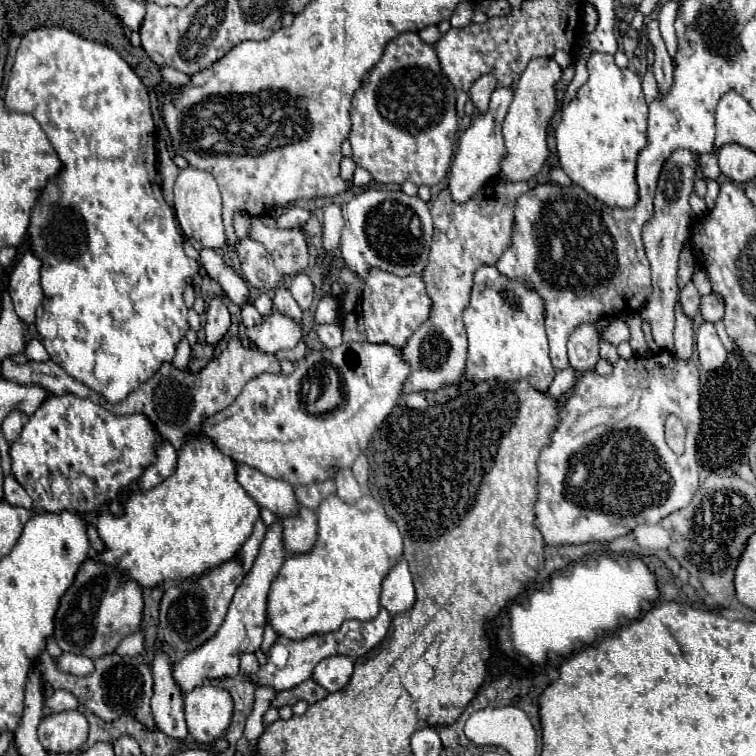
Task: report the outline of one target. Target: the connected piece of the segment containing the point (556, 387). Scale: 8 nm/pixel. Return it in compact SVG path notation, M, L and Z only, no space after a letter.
M568 367L568 369L562 369L562 371L556 371L556 377L554 377L554 383L550 385L550 389L548 389L548 397L550 399L562 399L570 389L572 389L572 385L574 385L574 381L576 381L576 373Z

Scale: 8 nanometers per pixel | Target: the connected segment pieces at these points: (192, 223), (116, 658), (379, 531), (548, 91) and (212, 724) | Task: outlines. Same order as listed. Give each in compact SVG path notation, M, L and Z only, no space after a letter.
M186 167L178 173L174 183L174 213L188 239L196 239L198 243L202 243L202 247L208 249L222 249L226 245L220 191L210 173L192 167Z
M42 653L38 659L38 669L42 673L42 679L48 681L54 689L64 689L70 691L80 705L90 709L96 717L102 721L114 721L120 715L132 715L136 721L144 723L146 729L154 731L156 723L152 719L150 711L150 699L152 699L152 669L142 661L140 655L128 657L128 655L102 655L94 659L94 673L86 677L76 677L70 673L64 673L56 667L54 659L48 653Z
M330 495L318 507L318 541L306 555L292 555L280 567L268 595L268 619L274 631L292 641L340 629L346 619L368 621L380 611L380 585L392 563L402 557L402 539L396 523L372 499L360 497L354 505Z
M532 59L524 73L520 75L518 83L514 85L514 99L510 103L510 109L506 113L502 135L506 145L506 157L500 163L500 179L508 183L516 181L528 181L540 173L548 159L548 147L546 147L546 125L552 119L556 111L556 93L554 83L560 79L562 69L554 63L554 59Z
M200 685L184 697L188 731L202 745L210 745L224 735L230 725L232 709L230 693L214 685Z

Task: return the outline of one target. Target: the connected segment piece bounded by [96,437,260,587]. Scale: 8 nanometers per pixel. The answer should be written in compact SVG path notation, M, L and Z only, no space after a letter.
M194 437L188 439L178 451L176 471L168 479L148 491L130 493L122 517L114 517L106 509L98 513L96 527L106 545L106 551L98 559L104 563L114 563L142 587L154 587L170 579L188 579L232 559L250 537L256 519L260 519L260 507L244 491L244 487L240 487L234 459L224 455L212 439Z

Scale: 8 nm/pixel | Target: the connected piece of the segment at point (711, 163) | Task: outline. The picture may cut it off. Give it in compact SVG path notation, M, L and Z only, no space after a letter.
M700 159L700 167L702 167L702 173L706 179L716 179L720 175L716 159Z

